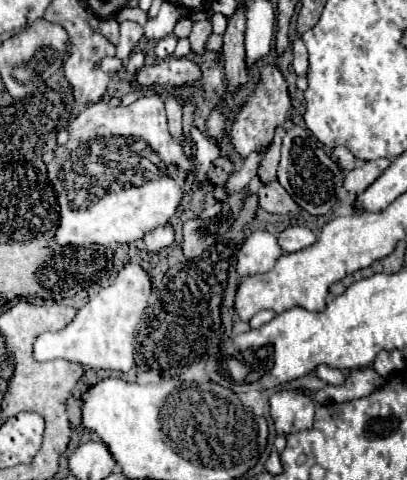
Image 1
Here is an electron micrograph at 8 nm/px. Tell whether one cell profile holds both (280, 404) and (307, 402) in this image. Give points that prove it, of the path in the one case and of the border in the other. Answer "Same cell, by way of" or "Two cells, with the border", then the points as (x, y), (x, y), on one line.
Same cell, by way of (294, 403)

